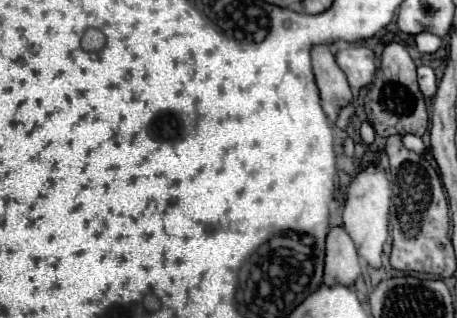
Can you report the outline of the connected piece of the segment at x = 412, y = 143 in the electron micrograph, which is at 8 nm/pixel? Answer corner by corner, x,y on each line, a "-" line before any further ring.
404,134
404,136
402,136
402,144
404,144
408,150
414,150
414,152
418,152
418,154
426,154
426,152
428,152
426,144
422,142
422,138
418,138
418,136
414,136
414,134

